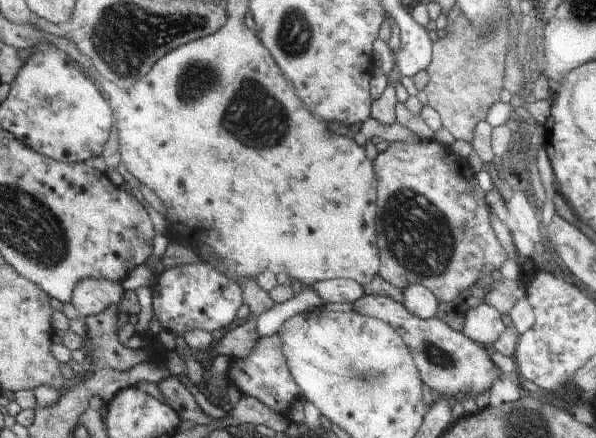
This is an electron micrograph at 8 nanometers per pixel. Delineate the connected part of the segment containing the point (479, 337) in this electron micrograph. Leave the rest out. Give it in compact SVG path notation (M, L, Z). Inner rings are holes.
M487 303L478 306L478 308L472 308L466 320L463 334L477 344L494 345L507 330L502 316L496 308Z

